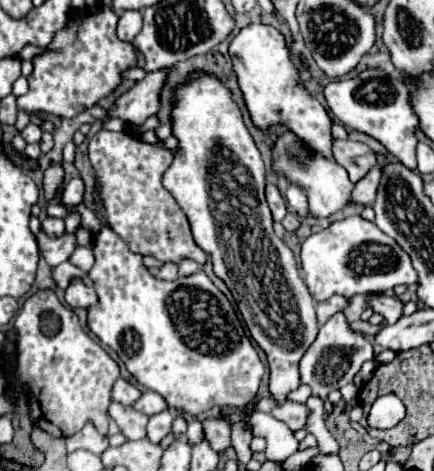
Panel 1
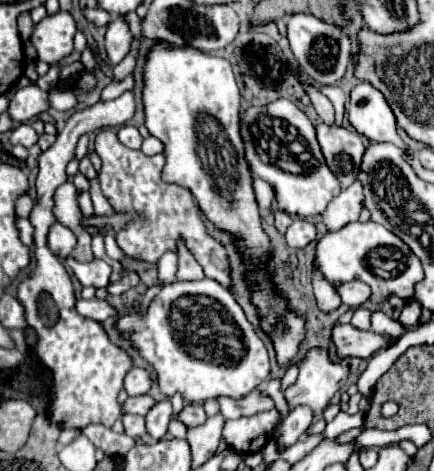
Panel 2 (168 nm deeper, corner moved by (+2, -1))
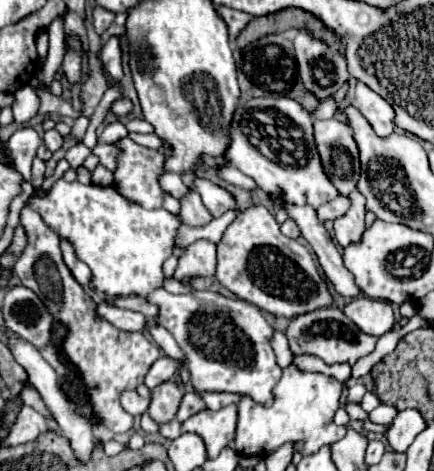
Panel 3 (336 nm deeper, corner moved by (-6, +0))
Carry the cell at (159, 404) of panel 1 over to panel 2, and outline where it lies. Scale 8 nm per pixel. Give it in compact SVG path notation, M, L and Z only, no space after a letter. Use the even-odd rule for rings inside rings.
M140 395L140 397L128 397L124 403L124 413L136 413L136 415L146 415L152 407L156 405L156 401L150 395Z

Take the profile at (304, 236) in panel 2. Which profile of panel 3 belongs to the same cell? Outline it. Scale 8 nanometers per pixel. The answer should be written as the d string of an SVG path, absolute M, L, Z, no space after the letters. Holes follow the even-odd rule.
M338 196L338 198L334 198L332 202L320 206L320 208L318 208L318 216L320 216L322 222L324 222L324 220L334 220L334 218L344 216L346 210L348 210L348 206L350 206L350 198L348 198L348 196Z

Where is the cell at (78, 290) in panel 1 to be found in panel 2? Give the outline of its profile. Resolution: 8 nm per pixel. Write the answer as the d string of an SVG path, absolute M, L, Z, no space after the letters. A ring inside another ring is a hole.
M78 299L76 301L76 311L84 317L90 317L94 321L104 321L110 315L116 315L116 311L102 299Z

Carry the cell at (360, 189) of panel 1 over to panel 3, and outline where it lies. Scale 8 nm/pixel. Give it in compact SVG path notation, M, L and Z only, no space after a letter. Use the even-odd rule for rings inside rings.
M354 190L350 194L350 200L352 200L350 210L342 218L334 220L336 240L342 248L350 246L352 242L360 242L360 238L366 230L366 226L364 226L364 196L358 190Z

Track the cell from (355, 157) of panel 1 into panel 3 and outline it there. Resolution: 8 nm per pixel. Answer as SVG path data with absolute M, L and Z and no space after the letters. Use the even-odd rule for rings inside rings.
M336 118L316 120L314 138L324 172L328 174L336 190L342 196L348 196L356 188L360 176L358 148L352 138L350 126Z

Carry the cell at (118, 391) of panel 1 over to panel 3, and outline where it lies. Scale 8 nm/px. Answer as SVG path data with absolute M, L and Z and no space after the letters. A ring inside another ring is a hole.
M168 356L158 358L158 360L152 364L152 368L148 370L144 384L146 384L150 390L154 390L158 384L170 380L170 378L172 378L174 374L178 374L178 372L180 372L180 362L178 362L178 360L172 360L172 358L168 358Z

